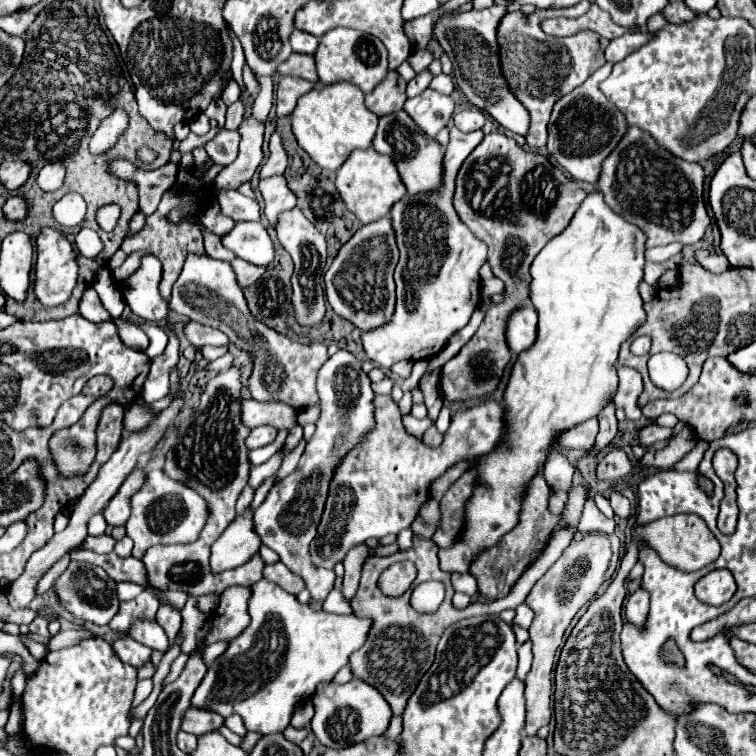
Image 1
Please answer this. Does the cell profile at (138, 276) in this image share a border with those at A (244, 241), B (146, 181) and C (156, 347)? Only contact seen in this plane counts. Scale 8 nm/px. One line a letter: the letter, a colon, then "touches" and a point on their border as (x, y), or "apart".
A: apart
B: apart
C: touches (148, 321)

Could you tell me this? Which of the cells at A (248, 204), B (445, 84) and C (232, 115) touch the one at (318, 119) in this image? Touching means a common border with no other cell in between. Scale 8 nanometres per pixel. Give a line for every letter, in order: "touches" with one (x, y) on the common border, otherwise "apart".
A: apart
B: apart
C: apart

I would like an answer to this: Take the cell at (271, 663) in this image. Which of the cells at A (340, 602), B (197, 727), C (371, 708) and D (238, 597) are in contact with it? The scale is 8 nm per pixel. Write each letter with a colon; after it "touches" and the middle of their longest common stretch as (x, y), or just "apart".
A: touches (336, 614)
B: touches (209, 710)
C: touches (318, 687)
D: touches (249, 617)

